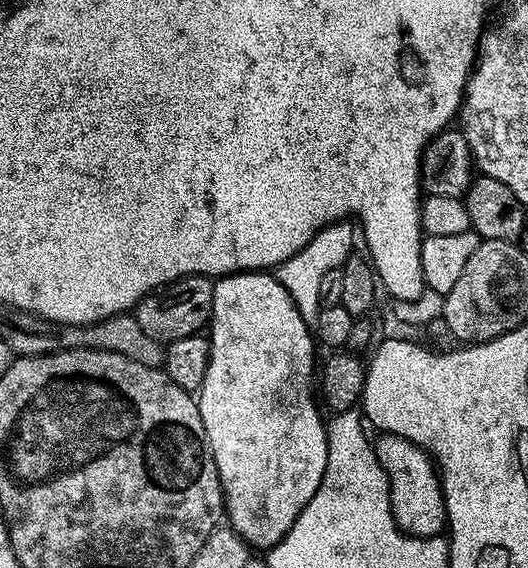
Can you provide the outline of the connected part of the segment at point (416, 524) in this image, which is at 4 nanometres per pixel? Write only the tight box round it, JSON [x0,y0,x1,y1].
[374,434,447,536]

